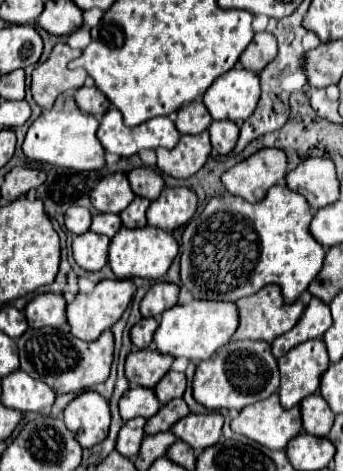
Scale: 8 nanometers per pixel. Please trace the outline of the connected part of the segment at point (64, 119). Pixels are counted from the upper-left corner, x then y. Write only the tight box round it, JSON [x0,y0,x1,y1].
[22,93,106,171]

